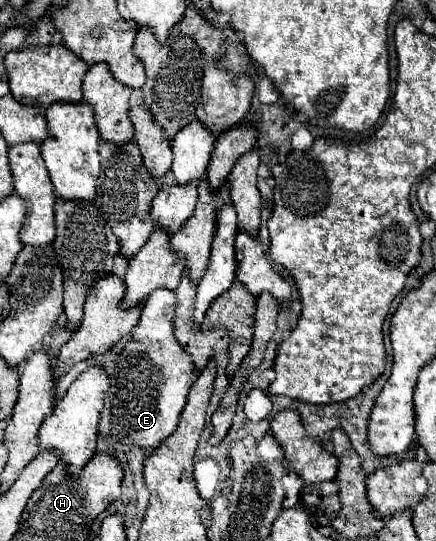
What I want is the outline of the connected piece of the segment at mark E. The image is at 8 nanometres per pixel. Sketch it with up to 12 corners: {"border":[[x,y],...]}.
{"border":[[175,292],[149,294],[115,358],[111,436],[153,452],[197,378]]}

